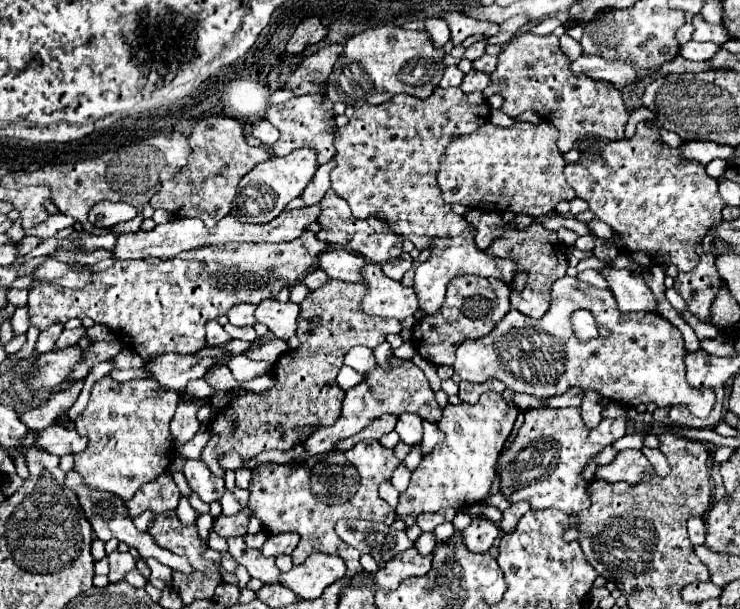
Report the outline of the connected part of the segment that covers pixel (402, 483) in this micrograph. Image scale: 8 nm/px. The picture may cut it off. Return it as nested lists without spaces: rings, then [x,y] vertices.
[[[403,462],[397,467],[396,471],[392,474],[392,485],[400,492],[404,492],[409,484],[412,473],[408,471]]]

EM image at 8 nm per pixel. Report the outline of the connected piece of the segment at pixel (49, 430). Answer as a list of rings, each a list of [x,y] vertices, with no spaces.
[[[46,427],[38,439],[36,445],[40,445],[42,449],[46,449],[48,453],[54,453],[58,457],[62,455],[76,455],[82,453],[88,445],[88,439],[78,435],[74,429],[66,429],[66,427]]]

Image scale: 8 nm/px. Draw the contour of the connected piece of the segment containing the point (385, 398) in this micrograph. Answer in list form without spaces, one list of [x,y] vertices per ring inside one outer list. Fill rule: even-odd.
[[[392,359],[392,371],[380,371],[380,367],[372,373],[368,373],[364,377],[364,381],[352,389],[346,391],[346,399],[344,399],[344,407],[342,407],[342,415],[340,419],[330,425],[330,427],[322,427],[318,431],[312,433],[312,437],[306,439],[306,455],[304,457],[296,457],[292,463],[296,461],[304,461],[316,453],[326,453],[326,451],[334,451],[338,441],[352,437],[356,433],[360,433],[372,419],[384,415],[384,413],[392,413],[392,415],[402,415],[402,413],[416,413],[426,421],[438,423],[442,417],[442,409],[436,403],[434,391],[428,385],[426,375],[422,373],[422,369],[418,369],[412,361],[404,361],[404,359]]]

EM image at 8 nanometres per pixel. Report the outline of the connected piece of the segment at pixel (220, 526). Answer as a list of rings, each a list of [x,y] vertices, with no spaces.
[[[242,509],[238,515],[232,515],[232,517],[226,517],[226,515],[218,515],[216,521],[214,521],[214,531],[220,535],[220,537],[234,537],[234,535],[246,535],[246,529],[248,529],[248,519],[250,519],[252,511],[250,509]]]

